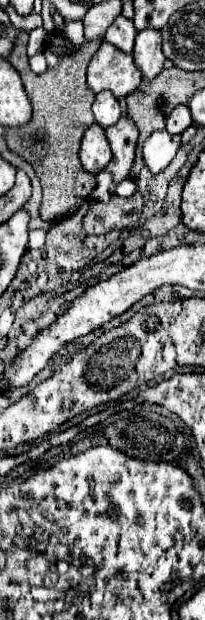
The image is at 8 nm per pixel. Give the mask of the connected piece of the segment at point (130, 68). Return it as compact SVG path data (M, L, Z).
M104 42L88 64L88 84L98 94L110 90L116 98L128 96L138 88L142 72L136 68L132 54Z

